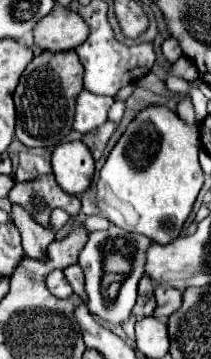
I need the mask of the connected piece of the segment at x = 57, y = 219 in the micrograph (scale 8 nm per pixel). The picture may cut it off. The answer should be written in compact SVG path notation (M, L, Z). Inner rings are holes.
M54 209L51 213L50 222L53 229L57 232L60 230L70 219L70 216L62 209Z

